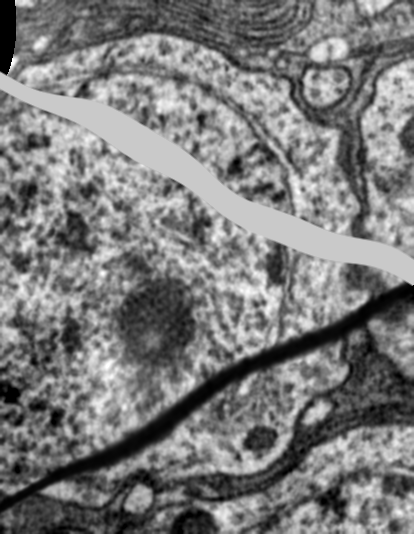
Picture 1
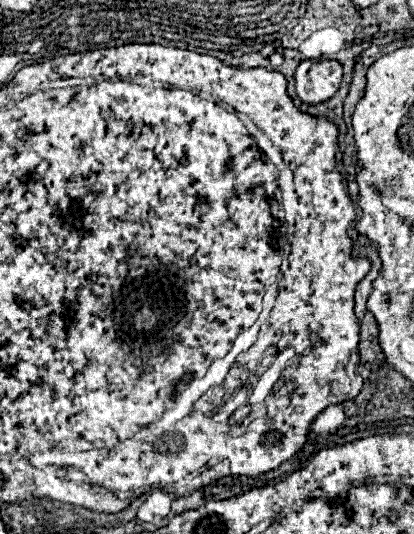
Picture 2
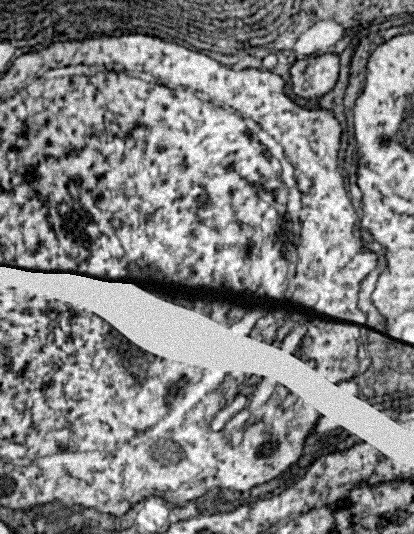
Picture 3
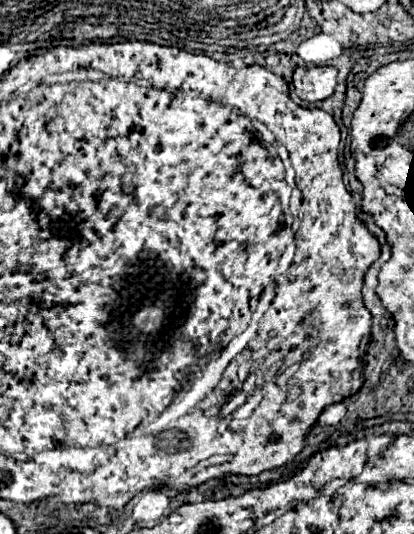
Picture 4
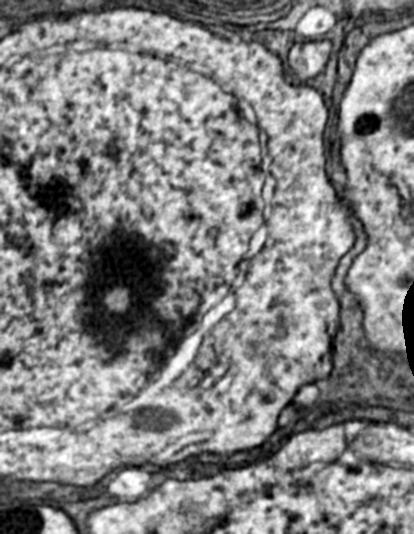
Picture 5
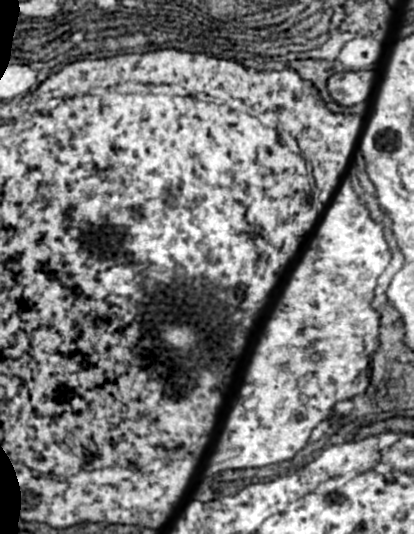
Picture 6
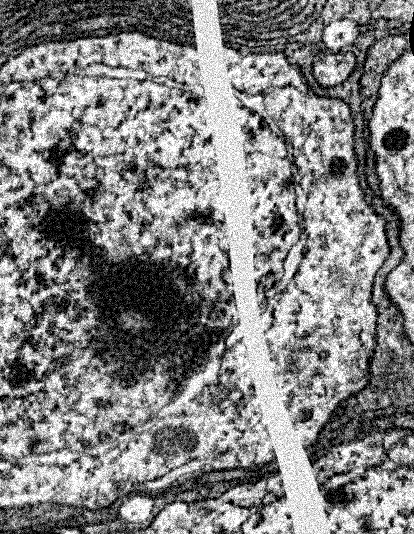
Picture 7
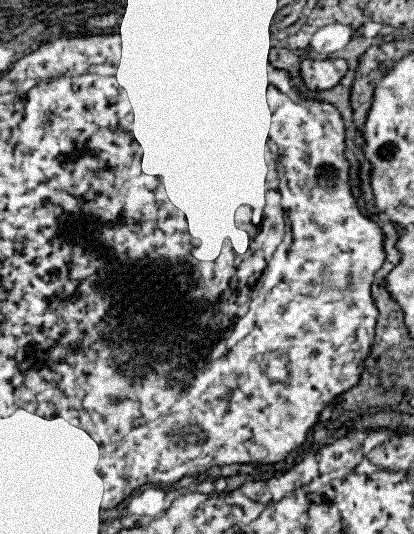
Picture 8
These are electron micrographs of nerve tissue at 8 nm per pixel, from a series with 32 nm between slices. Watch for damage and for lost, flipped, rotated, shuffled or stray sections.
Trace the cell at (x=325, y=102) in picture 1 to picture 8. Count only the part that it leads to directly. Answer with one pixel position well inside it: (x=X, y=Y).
(x=317, y=74)

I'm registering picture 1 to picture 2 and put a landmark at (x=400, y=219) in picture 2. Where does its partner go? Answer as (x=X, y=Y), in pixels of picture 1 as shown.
(x=407, y=215)

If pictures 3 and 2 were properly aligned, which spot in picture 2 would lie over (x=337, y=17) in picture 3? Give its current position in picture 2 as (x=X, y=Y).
(x=341, y=25)

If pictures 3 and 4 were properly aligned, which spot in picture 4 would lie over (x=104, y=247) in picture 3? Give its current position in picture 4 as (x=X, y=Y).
(x=98, y=242)

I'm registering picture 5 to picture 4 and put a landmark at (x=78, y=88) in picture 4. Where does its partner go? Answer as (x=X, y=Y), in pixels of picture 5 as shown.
(x=64, y=61)

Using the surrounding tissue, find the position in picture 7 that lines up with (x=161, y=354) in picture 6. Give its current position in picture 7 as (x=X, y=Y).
(x=116, y=338)

